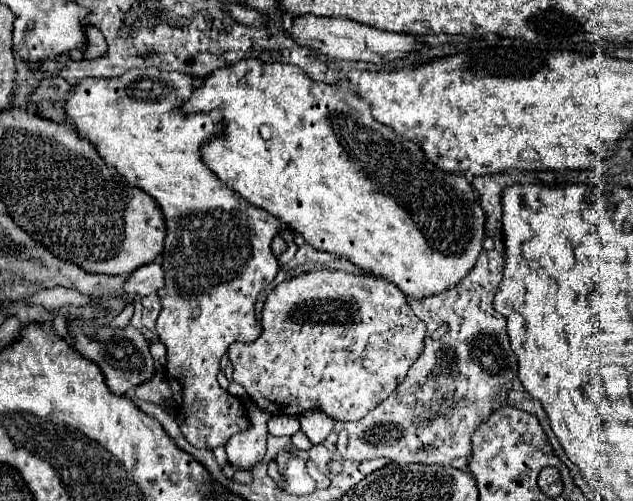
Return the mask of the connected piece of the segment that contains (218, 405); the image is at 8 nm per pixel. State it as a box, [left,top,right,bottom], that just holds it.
[65,67,289,449]

